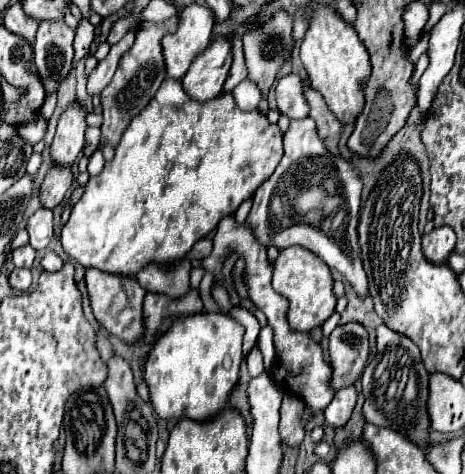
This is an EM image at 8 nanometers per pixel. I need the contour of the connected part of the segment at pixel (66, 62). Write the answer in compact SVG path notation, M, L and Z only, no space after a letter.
M42 22L34 42L36 66L44 78L62 78L70 72L74 56L74 30L66 22Z

